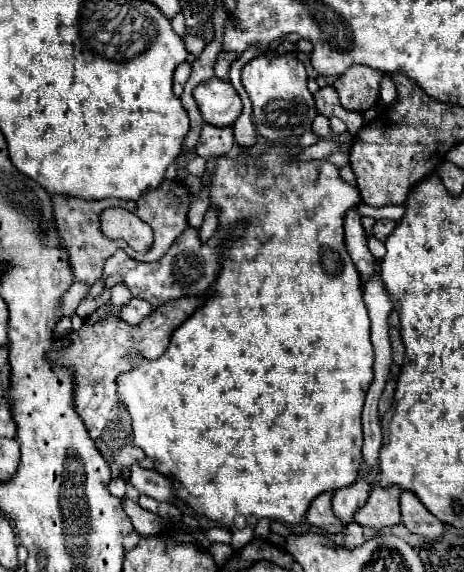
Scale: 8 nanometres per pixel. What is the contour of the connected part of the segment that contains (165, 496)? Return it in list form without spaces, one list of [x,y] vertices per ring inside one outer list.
[[[139,465],[137,467],[131,467],[131,485],[147,495],[147,497],[153,497],[157,501],[175,501],[173,497],[173,485],[167,477],[159,475],[157,471],[147,471],[147,469],[141,469]]]

